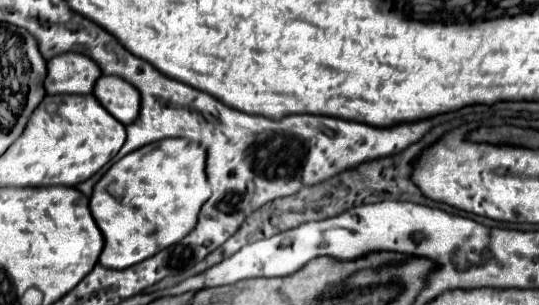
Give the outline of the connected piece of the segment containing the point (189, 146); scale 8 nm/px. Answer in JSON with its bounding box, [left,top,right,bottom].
[91,137,211,269]

